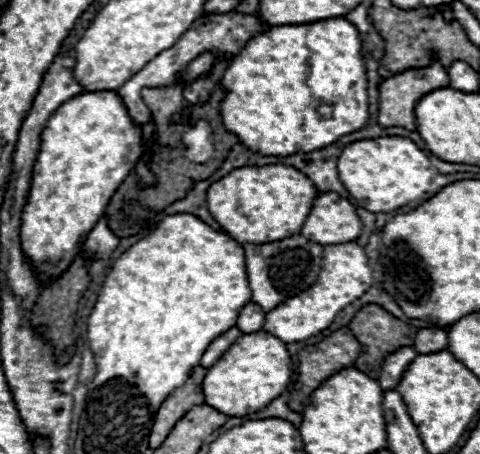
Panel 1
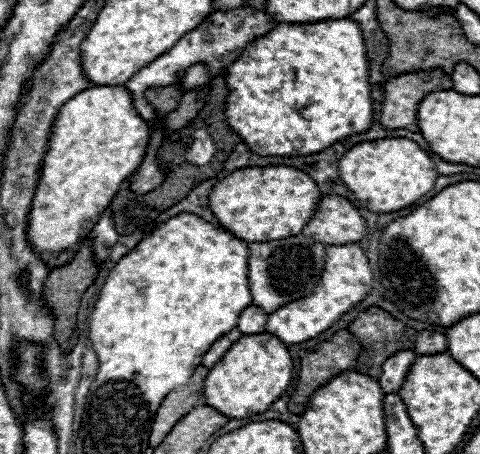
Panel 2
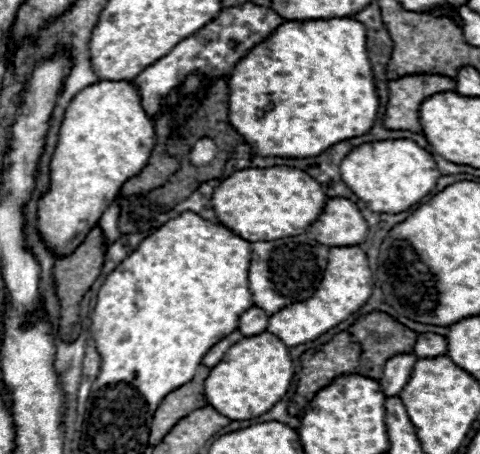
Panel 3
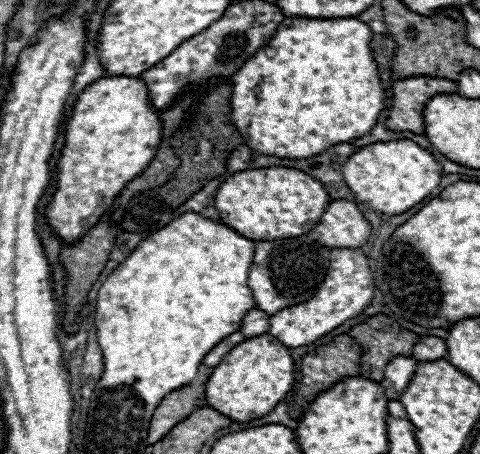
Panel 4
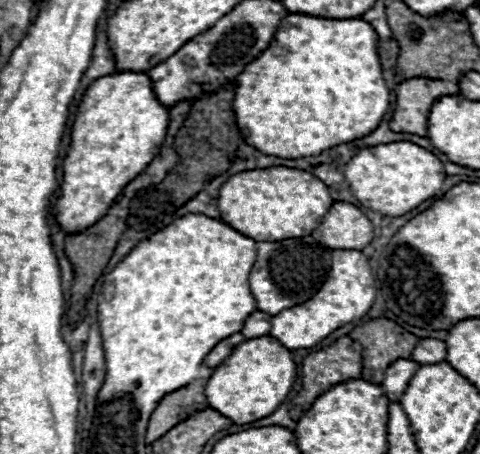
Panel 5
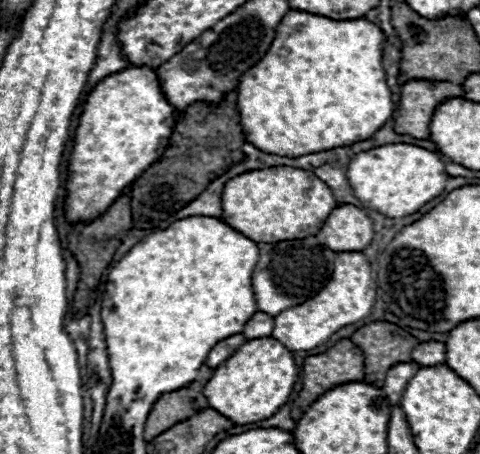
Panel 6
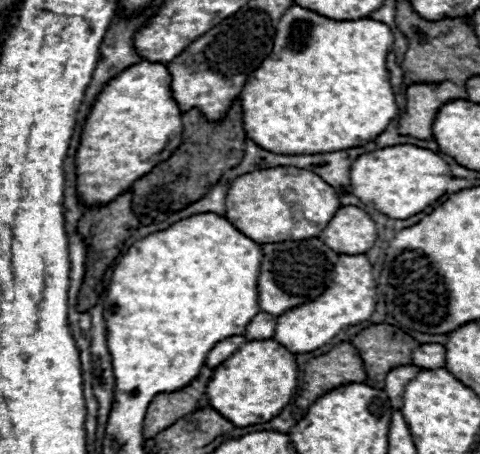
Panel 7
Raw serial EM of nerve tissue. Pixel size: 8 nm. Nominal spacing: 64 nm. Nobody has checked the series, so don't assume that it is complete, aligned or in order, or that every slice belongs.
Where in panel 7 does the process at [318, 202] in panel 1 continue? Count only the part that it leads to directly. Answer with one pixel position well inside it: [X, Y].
[352, 232]

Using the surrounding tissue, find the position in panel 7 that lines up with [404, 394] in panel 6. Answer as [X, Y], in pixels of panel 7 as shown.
[404, 394]

